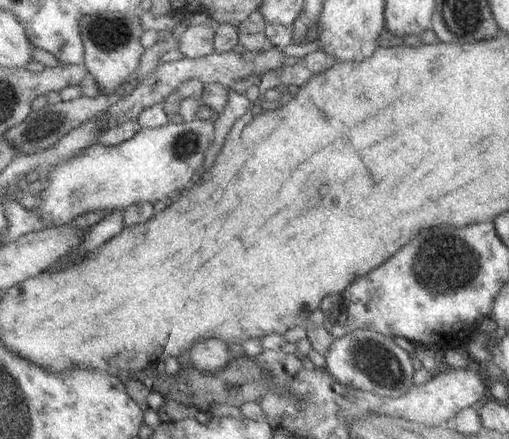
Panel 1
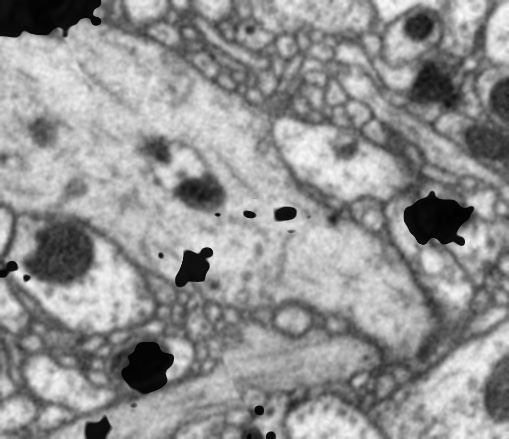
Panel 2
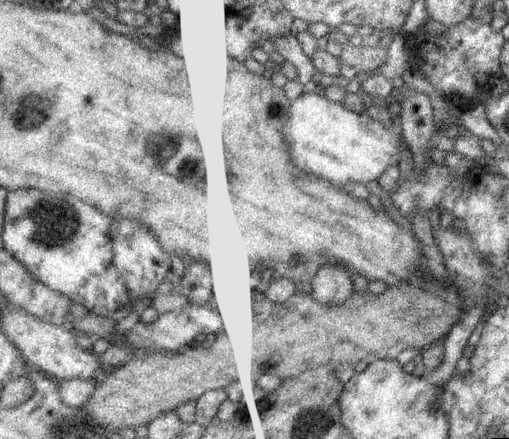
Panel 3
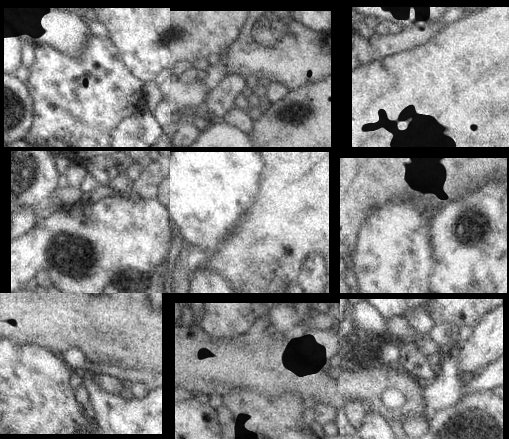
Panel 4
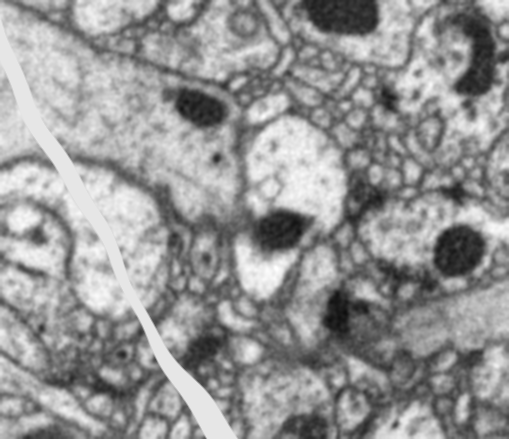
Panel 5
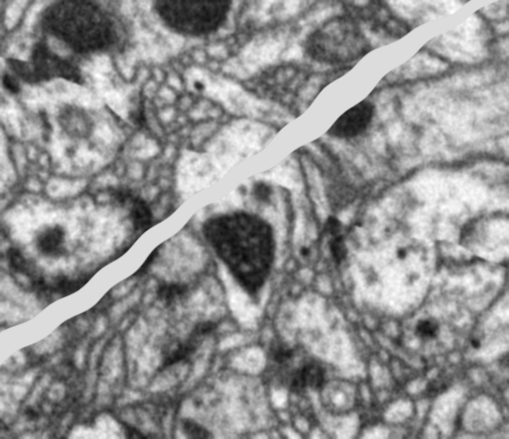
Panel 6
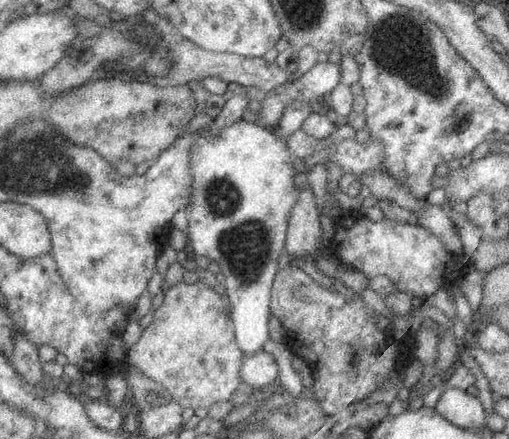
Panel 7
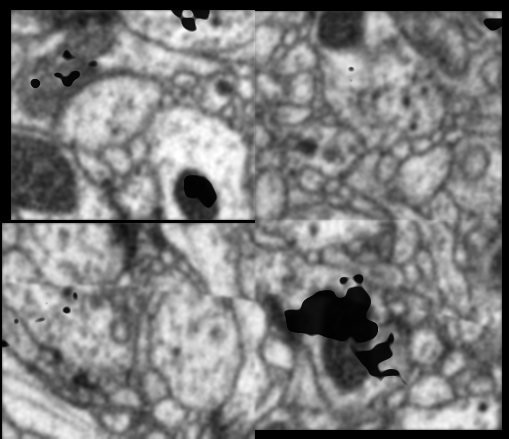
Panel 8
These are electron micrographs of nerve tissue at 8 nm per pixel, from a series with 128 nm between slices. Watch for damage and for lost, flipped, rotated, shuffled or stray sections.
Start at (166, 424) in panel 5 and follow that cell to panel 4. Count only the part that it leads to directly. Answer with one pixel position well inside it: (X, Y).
(374, 431)

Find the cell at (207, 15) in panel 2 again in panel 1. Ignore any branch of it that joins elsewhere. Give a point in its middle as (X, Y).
(282, 8)

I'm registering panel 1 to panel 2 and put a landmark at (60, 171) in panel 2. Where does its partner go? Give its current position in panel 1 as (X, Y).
(449, 174)

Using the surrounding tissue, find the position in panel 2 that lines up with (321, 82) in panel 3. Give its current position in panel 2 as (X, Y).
(299, 101)

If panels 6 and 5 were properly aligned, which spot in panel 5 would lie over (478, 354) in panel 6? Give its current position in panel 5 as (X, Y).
(23, 351)

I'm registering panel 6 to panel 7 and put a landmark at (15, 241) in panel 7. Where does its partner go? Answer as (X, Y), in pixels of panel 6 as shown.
(502, 245)

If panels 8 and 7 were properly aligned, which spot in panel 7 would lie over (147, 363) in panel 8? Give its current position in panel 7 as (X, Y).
(141, 364)

